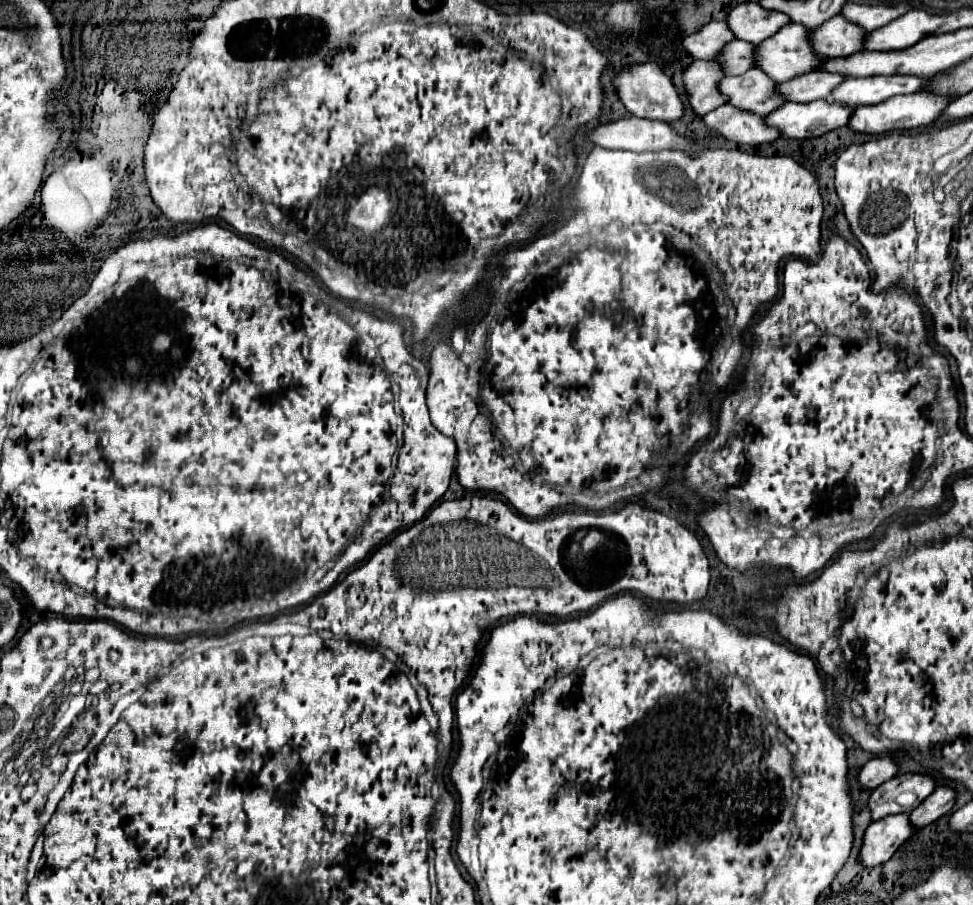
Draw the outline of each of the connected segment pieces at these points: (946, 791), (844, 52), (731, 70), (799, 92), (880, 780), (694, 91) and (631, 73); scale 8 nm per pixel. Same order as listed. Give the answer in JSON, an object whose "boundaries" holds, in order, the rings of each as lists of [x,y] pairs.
{"boundaries":[[[[940,786],[934,790],[932,796],[928,796],[918,808],[910,812],[910,820],[916,828],[924,828],[932,820],[938,820],[944,814],[948,814],[954,804],[956,804],[956,790],[950,786]]],[[[838,16],[814,30],[814,50],[828,58],[846,58],[864,50],[866,30]]],[[[734,40],[730,42],[730,46],[726,46],[726,54],[722,54],[722,58],[718,58],[718,62],[722,62],[722,66],[726,66],[726,74],[738,76],[744,74],[752,68],[756,68],[756,44],[752,42],[744,42],[744,40]]],[[[818,70],[814,74],[804,74],[802,78],[794,78],[794,82],[778,84],[778,94],[790,102],[812,102],[820,98],[828,98],[830,92],[840,86],[848,76],[840,72]]],[[[872,758],[858,774],[858,780],[864,788],[874,790],[880,784],[884,784],[886,780],[894,778],[898,774],[898,760],[894,758]]],[[[694,60],[688,70],[684,70],[684,84],[690,96],[690,106],[698,116],[704,116],[728,102],[728,98],[718,90],[722,78],[724,70],[718,62]]],[[[646,62],[646,64],[634,64],[628,70],[624,70],[616,78],[616,88],[620,94],[620,100],[624,102],[626,110],[632,112],[638,118],[648,118],[648,120],[664,120],[664,122],[674,122],[680,120],[684,114],[684,104],[680,92],[674,88],[672,80],[660,70],[660,66]]]]}

